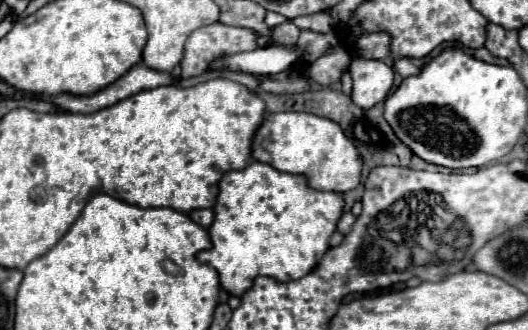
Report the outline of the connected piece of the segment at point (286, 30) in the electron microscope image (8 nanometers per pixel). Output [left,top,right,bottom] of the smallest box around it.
[272,22,300,46]

